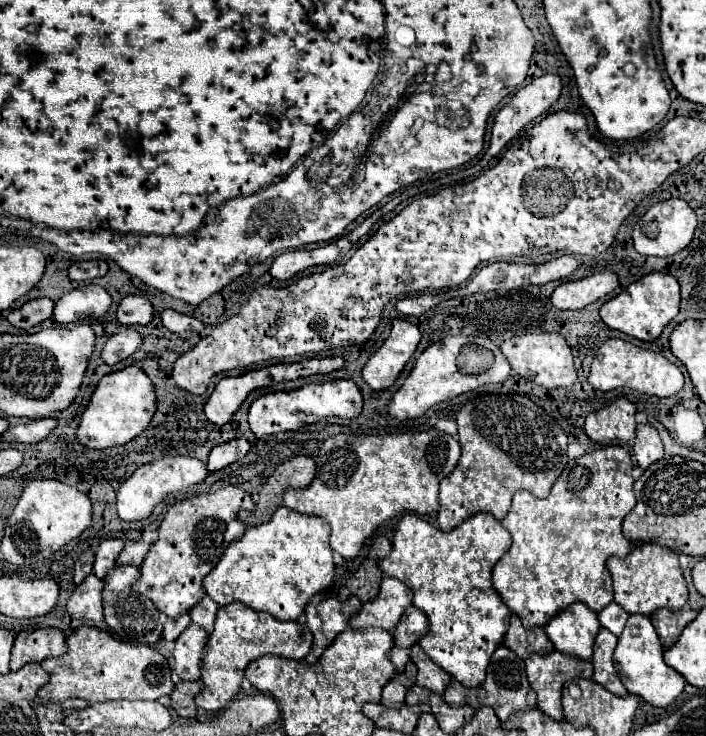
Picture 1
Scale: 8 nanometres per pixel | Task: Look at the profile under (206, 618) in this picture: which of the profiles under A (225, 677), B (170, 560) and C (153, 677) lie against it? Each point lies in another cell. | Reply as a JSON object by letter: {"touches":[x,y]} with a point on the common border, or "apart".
{"A":{"touches":[215,619]},"B":{"touches":[196,604]},"C":"apart"}

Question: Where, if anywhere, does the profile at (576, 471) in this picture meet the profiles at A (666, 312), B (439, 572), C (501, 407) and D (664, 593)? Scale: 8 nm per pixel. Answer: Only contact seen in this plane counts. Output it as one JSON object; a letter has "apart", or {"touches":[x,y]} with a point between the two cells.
{"A":"apart","B":{"touches":[496,563]},"C":{"touches":[533,493]},"D":{"touches":[610,573]}}

